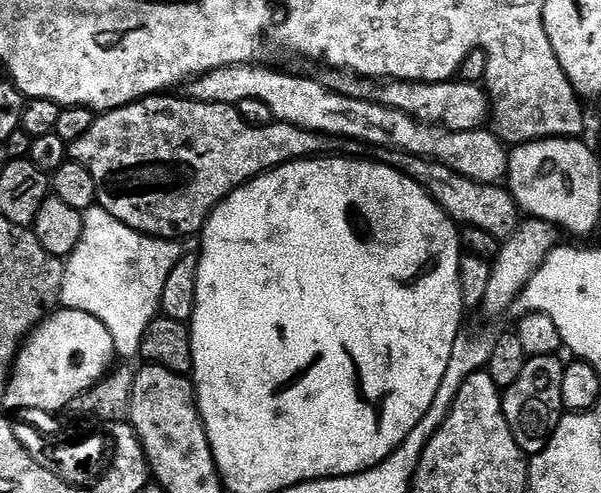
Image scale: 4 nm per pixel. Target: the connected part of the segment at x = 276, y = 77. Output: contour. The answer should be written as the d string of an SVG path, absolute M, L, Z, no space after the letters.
M236 64L235 66L223 66L222 68L216 68L211 70L207 74L196 77L188 81L187 92L188 99L198 100L199 102L207 102L208 104L232 104L237 105L239 102L243 102L243 98L256 98L258 102L264 102L268 108L271 109L271 114L273 115L274 121L290 124L295 126L299 130L307 130L308 132L317 132L320 136L327 136L330 138L336 138L336 136L342 136L345 140L354 140L357 144L370 144L373 148L385 148L384 150L392 150L394 152L407 152L410 156L422 156L425 160L437 160L443 166L447 166L451 170L455 170L460 174L460 176L466 176L471 178L475 182L483 182L484 184L501 184L502 181L506 179L507 173L509 171L509 154L510 149L507 147L505 141L501 140L492 130L486 130L485 128L476 128L475 130L463 130L462 132L452 132L446 128L436 128L430 124L424 124L419 122L415 118L411 118L411 114L403 114L403 110L395 110L391 106L383 106L379 102L374 100L360 100L359 98L351 98L350 96L344 96L338 92L333 91L332 88L326 86L324 83L321 84L317 80L312 80L309 76L292 76L289 72L276 72L273 68L261 68L265 66L260 66L256 64Z

